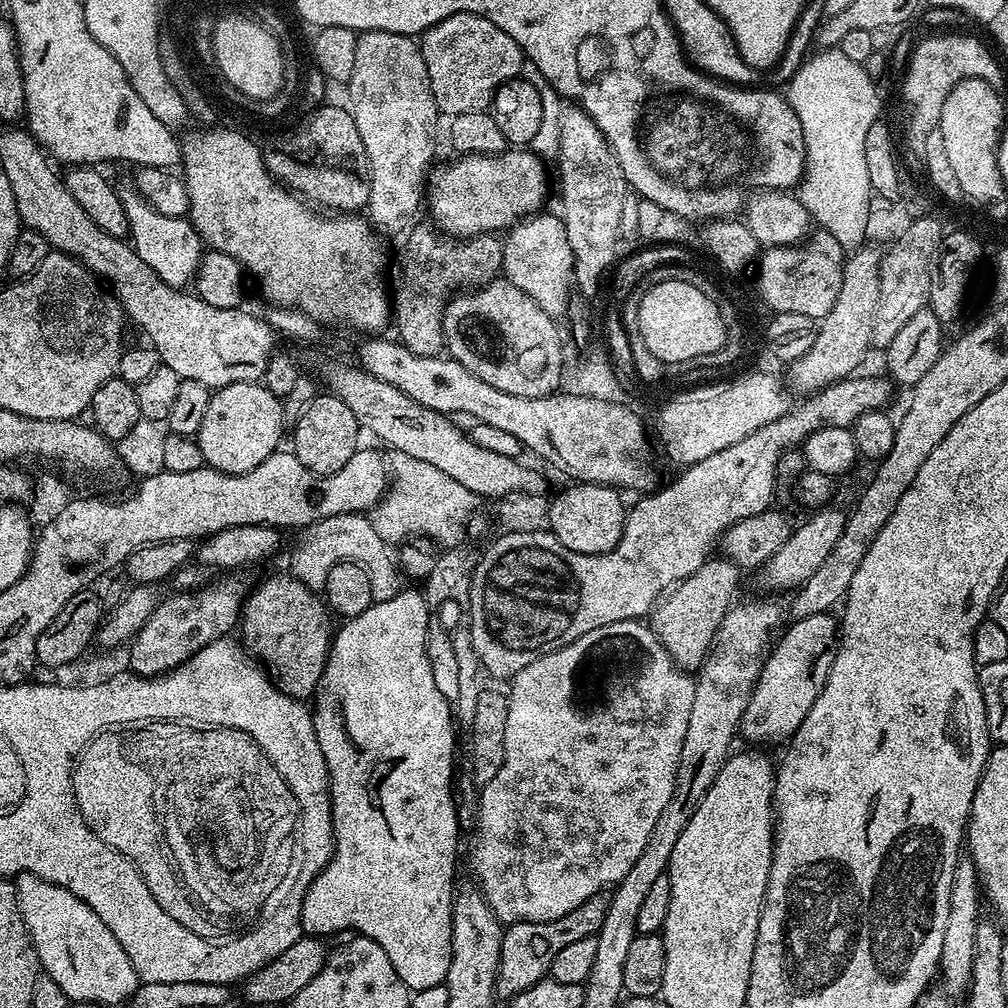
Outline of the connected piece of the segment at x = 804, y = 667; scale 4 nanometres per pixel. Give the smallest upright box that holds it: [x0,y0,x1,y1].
[738,612,838,745]

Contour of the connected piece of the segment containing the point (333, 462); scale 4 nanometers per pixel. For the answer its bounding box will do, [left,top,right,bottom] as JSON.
[290,394,362,476]

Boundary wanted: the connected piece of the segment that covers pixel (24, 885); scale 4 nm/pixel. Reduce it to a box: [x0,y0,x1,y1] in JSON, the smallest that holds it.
[14,872,142,1006]

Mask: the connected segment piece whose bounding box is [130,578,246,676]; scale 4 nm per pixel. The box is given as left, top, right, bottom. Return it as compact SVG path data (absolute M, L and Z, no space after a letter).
M220 578L192 590L180 590L169 600L157 603L146 618L142 630L131 641L131 671L137 676L160 676L186 662L210 642L225 639L240 623L240 613L246 599L246 587L240 580Z

